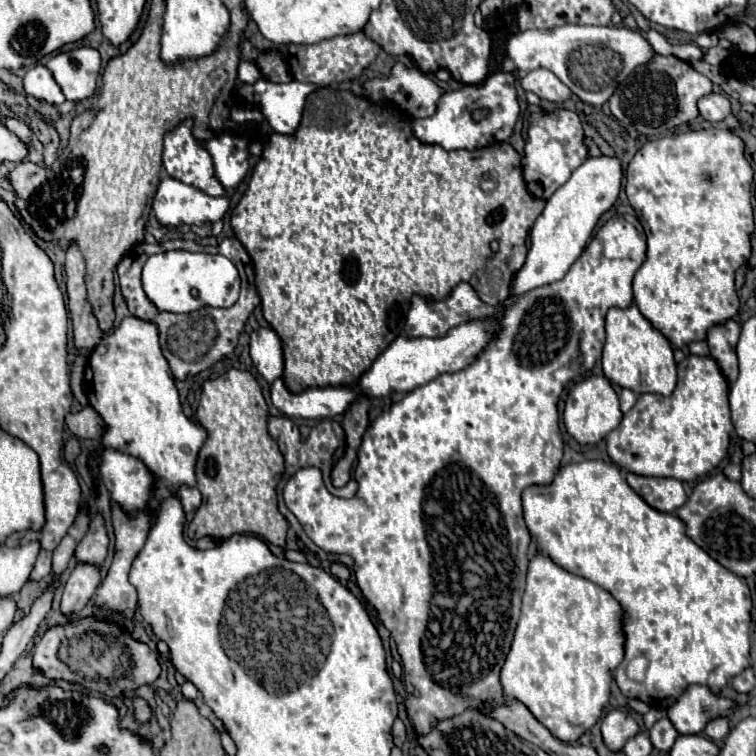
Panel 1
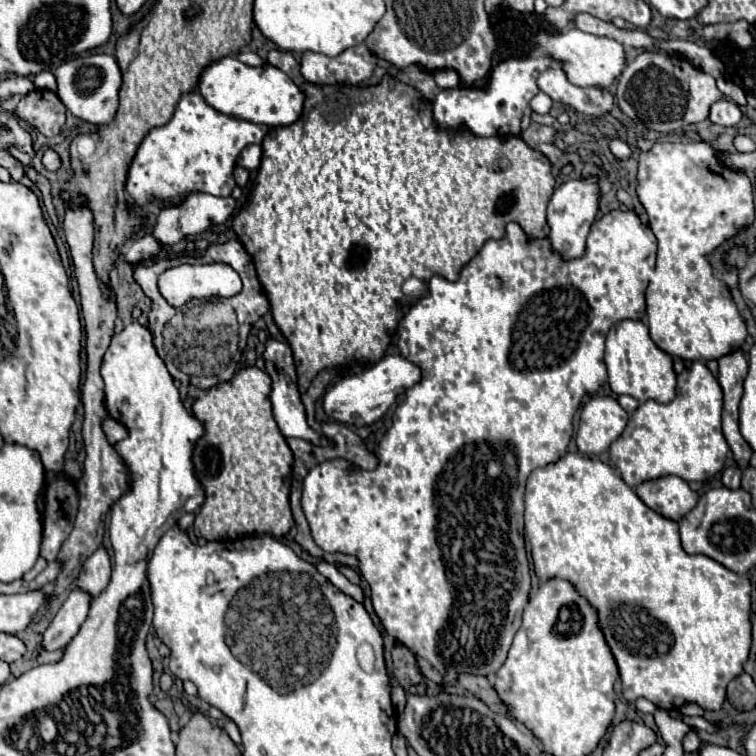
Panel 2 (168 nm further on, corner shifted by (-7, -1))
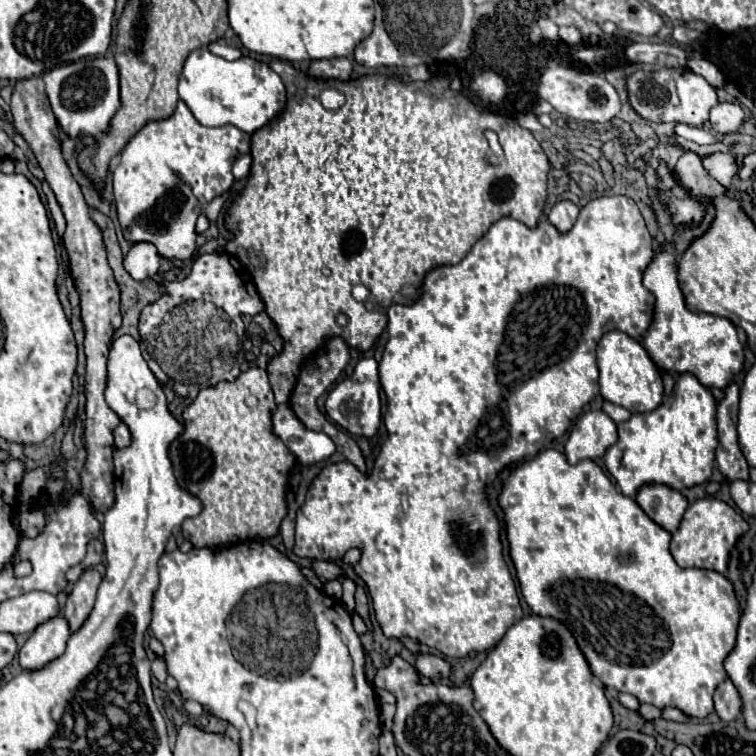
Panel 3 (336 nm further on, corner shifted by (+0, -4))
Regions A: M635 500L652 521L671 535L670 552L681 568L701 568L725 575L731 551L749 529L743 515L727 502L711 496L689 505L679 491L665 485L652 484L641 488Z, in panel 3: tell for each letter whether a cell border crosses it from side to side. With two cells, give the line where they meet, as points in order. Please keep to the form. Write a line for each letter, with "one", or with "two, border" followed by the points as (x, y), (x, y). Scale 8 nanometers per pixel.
A: two, border (688, 504), (679, 525), (670, 534)

